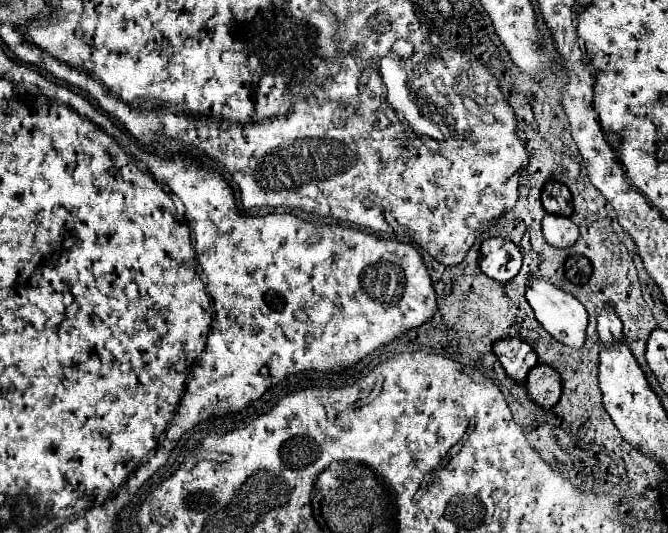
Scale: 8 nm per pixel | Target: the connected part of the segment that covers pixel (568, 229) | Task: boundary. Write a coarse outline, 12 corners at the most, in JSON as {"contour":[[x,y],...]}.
{"contour":[[547,214],[545,240],[557,248],[575,244],[579,228],[567,216]]}

